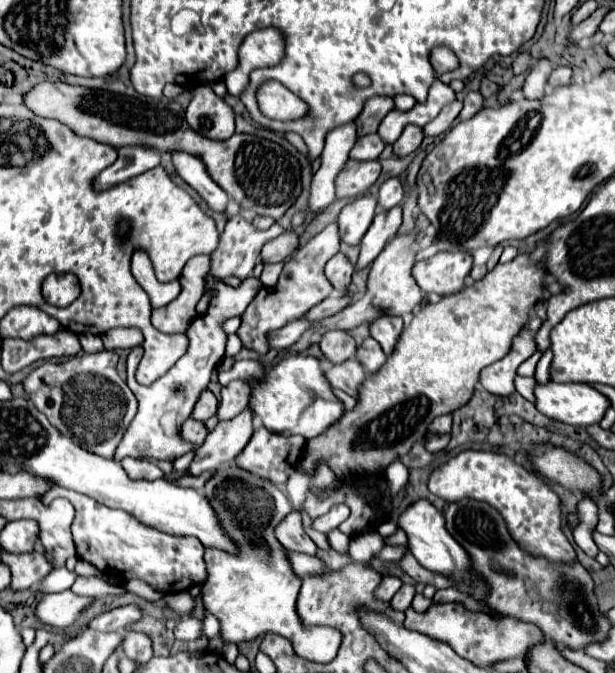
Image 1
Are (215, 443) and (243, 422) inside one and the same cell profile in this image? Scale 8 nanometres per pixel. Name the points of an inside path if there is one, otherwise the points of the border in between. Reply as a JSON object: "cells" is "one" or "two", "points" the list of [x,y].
{"cells":"one","points":[[218,445]]}

